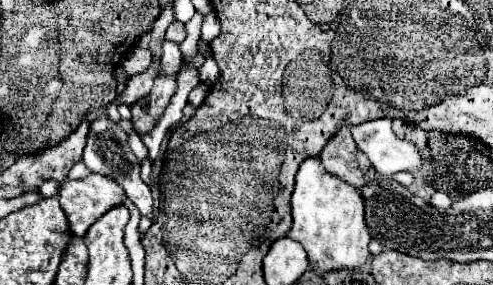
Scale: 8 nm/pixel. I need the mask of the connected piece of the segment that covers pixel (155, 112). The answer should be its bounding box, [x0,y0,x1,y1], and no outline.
[131,72,179,134]

